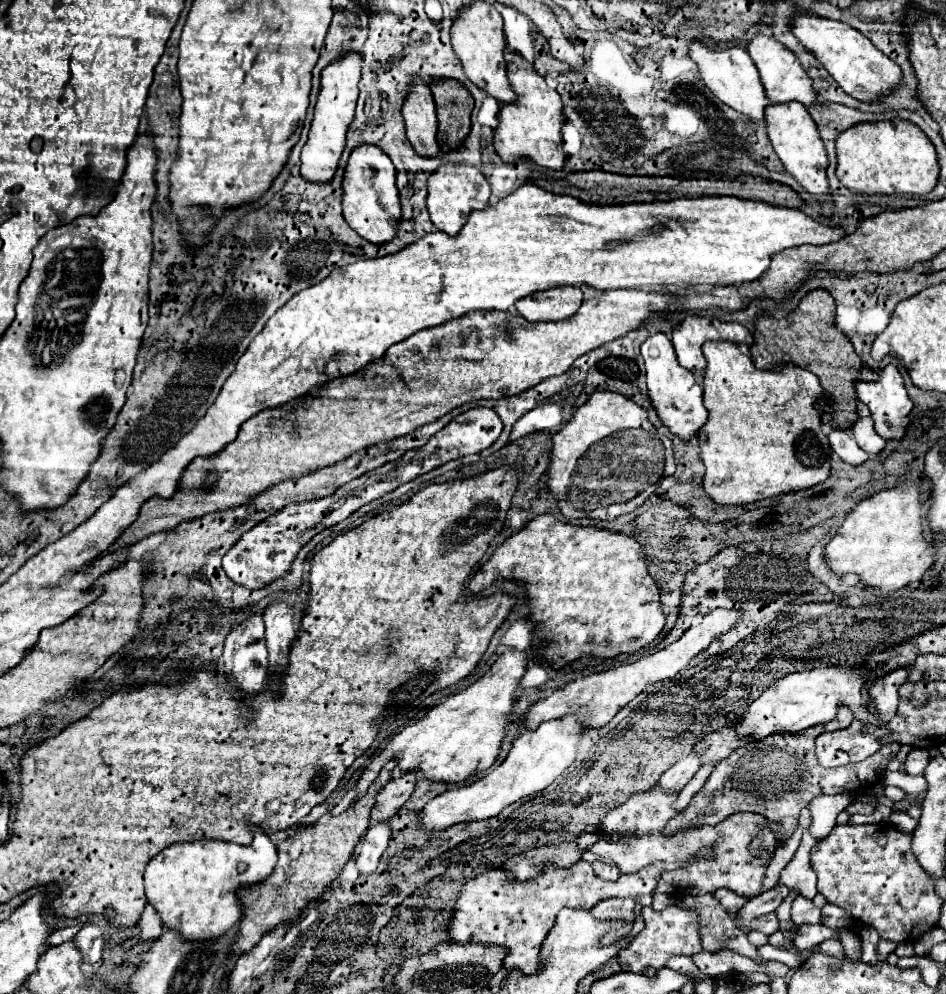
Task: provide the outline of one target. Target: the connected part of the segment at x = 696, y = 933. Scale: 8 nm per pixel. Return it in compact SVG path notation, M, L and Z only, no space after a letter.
M646 906L642 910L642 916L644 916L644 922L646 922L644 930L630 942L628 948L622 948L620 954L618 954L620 966L628 966L630 972L642 972L646 968L660 970L676 954L692 956L692 954L702 950L698 912L696 910L680 908L680 906L668 906L666 910L656 912L650 906Z

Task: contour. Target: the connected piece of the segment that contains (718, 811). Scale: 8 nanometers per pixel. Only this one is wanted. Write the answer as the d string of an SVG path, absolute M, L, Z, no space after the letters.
M808 728L808 730L798 732L798 734L772 734L772 736L766 736L764 740L750 740L744 746L736 748L726 760L720 760L720 764L716 764L714 772L710 774L710 778L706 780L702 790L692 798L692 804L688 804L688 808L684 808L676 818L672 818L668 822L668 826L664 828L664 832L666 834L668 832L678 832L682 828L702 826L702 824L714 826L714 824L722 822L726 816L730 816L732 812L756 812L756 814L764 814L772 822L782 822L782 828L792 834L798 826L800 810L804 806L808 806L816 796L820 796L820 794L840 794L840 792L846 792L846 790L850 790L854 794L868 792L872 784L882 780L888 758L896 756L898 750L900 750L900 744L884 744L876 754L872 754L864 762L848 764L848 766L840 766L840 768L822 768L818 764L816 748L814 748L814 738L816 736L818 734L814 732L814 728Z

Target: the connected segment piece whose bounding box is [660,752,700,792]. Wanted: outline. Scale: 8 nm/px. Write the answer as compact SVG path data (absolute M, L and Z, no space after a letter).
M692 752L690 756L678 760L672 768L668 768L668 770L662 774L660 786L680 792L680 790L686 786L686 782L698 772L698 768L700 768L700 756L696 756L696 752Z

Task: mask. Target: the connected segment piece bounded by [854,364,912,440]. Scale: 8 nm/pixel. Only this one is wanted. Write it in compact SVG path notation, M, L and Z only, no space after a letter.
M888 364L878 372L878 380L860 380L854 386L858 400L868 406L874 418L876 432L886 440L902 438L908 424L908 414L912 410L912 402L906 394L904 380L898 368Z

